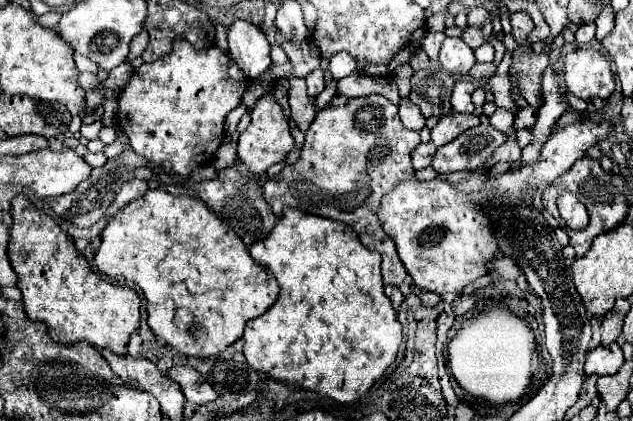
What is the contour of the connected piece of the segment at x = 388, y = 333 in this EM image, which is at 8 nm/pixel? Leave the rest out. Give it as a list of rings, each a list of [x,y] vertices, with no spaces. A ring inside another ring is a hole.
[[[284,209],[284,217],[276,223],[276,227],[272,229],[272,233],[258,241],[252,249],[250,249],[250,255],[252,259],[262,265],[262,267],[268,267],[270,273],[276,277],[278,285],[280,285],[280,297],[278,301],[260,317],[252,319],[246,323],[246,329],[244,329],[244,355],[246,355],[246,361],[252,369],[256,371],[262,371],[266,373],[268,377],[284,383],[284,385],[298,385],[306,391],[314,391],[314,393],[320,393],[320,395],[326,395],[338,403],[344,403],[344,405],[352,405],[358,397],[362,397],[380,377],[382,373],[390,367],[390,363],[396,359],[396,353],[398,353],[398,345],[402,341],[402,325],[400,321],[396,319],[396,311],[392,309],[390,305],[390,299],[384,295],[384,283],[382,283],[382,275],[380,275],[380,253],[376,251],[368,251],[360,241],[358,241],[358,235],[352,231],[352,227],[340,223],[340,221],[332,221],[332,219],[324,219],[324,217],[316,217],[316,215],[308,215],[300,209]]]

